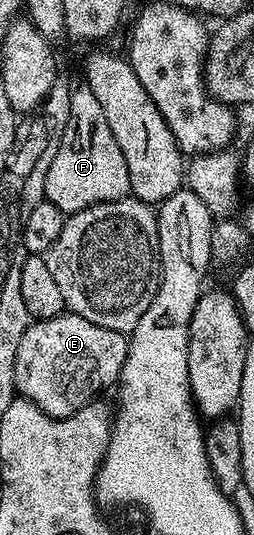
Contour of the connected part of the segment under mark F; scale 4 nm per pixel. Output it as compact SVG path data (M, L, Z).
M100 110L93 115L69 115L59 153L55 153L51 169L47 169L45 199L71 216L91 205L124 199L129 194L127 161L123 161L123 149L119 149L119 141L115 141L115 133L107 125L107 116Z

